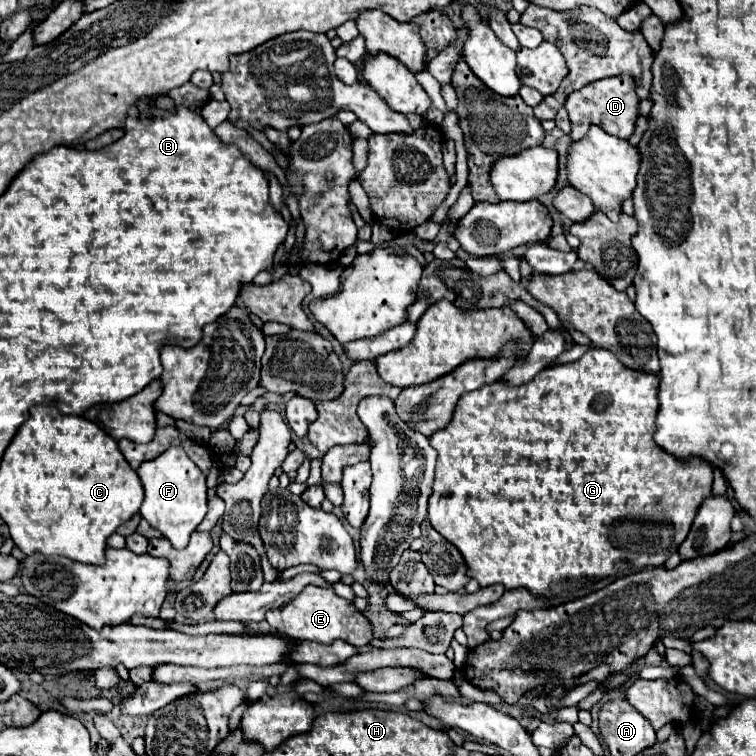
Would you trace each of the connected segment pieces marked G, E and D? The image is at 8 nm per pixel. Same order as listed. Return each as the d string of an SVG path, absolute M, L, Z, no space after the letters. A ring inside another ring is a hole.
M589 348L579 360L569 364L555 364L539 372L531 382L521 386L509 386L505 382L495 382L491 386L481 386L479 390L463 394L455 406L451 422L435 432L429 440L437 450L437 466L433 480L433 494L429 498L429 522L443 534L451 544L455 544L469 566L469 576L481 586L503 584L505 588L527 588L531 594L547 596L553 582L571 580L573 584L585 584L587 580L617 578L631 572L645 570L647 566L663 566L665 560L677 552L681 542L693 524L699 504L711 494L713 466L703 462L703 458L691 458L691 462L679 462L671 458L665 450L659 450L653 440L655 416L657 416L657 384L659 376L643 370L631 370L623 366L615 354L607 350Z
M305 586L301 594L297 594L295 600L287 602L281 608L269 610L265 620L269 622L271 628L275 628L281 634L287 634L297 640L309 640L309 642L319 642L319 644L329 644L337 638L347 640L349 644L361 648L367 646L375 638L375 626L373 622L359 612L351 602L345 598L337 596L331 588L321 588L321 586Z
M629 74L613 76L613 78L603 78L597 82L591 82L589 86L583 86L581 90L569 94L565 108L571 118L571 138L579 140L587 134L591 124L601 126L605 132L617 136L617 138L629 138L633 128L635 128L635 118L637 118L637 104L639 98L635 94L635 84Z

